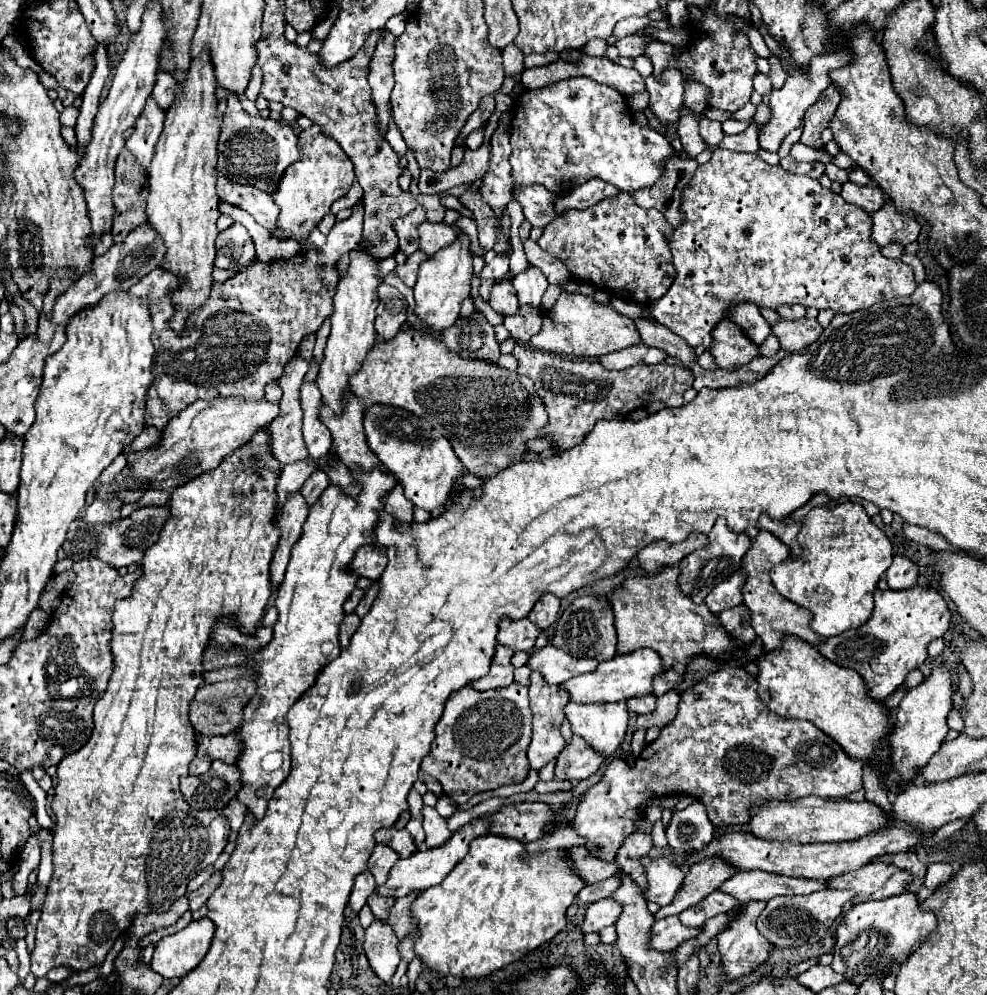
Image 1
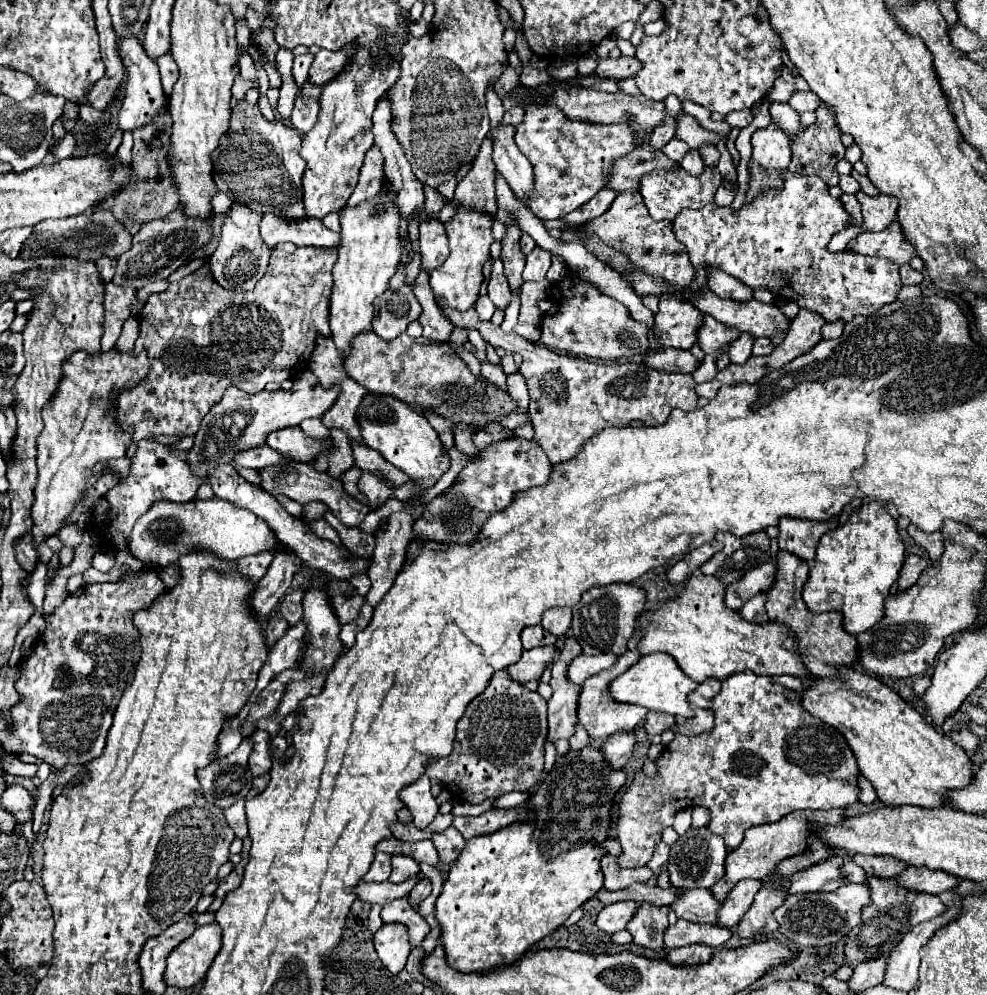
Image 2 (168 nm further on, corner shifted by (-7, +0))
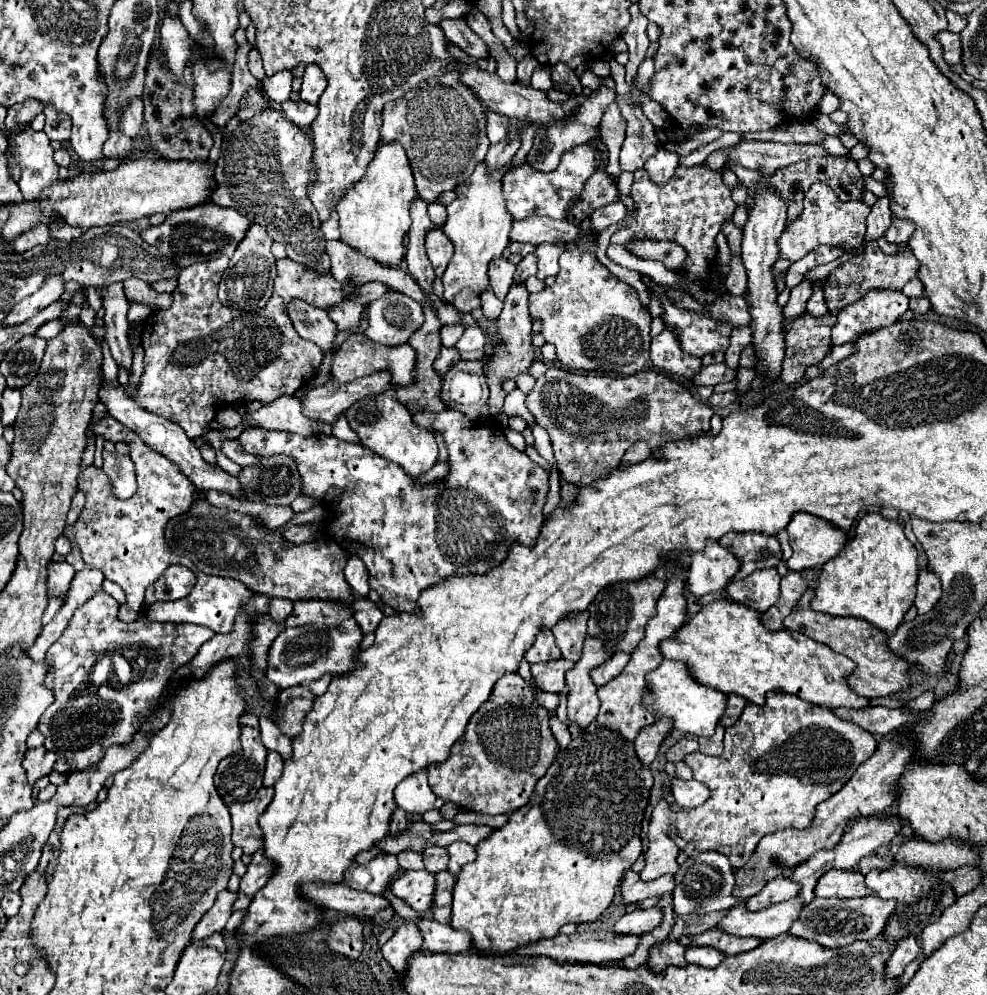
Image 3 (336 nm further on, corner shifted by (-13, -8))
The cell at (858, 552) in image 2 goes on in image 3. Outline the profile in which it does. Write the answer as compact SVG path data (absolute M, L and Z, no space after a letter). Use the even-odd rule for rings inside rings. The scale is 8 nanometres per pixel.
M868 513L856 525L854 539L822 567L812 609L838 617L858 617L886 633L894 633L906 611L914 605L916 557L916 549L906 539L904 527L898 521L888 521L880 513Z

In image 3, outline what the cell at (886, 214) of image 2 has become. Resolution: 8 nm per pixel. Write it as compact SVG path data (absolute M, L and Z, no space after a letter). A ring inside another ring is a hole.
M894 219L894 223L890 225L890 229L886 231L886 241L890 243L908 243L908 239L912 237L912 233L916 231L916 227L908 221L900 221L900 219Z

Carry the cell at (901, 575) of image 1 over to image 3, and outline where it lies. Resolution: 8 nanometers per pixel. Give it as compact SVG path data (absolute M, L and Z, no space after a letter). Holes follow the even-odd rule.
M920 571L918 577L918 593L916 593L916 609L918 613L928 613L942 595L940 579L932 571Z

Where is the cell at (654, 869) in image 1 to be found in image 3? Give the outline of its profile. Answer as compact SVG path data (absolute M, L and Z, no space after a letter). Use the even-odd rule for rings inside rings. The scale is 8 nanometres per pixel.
M794 897L776 905L770 905L762 911L748 911L744 905L730 909L718 929L730 931L738 937L760 937L772 939L782 933L788 933L792 923L798 919L804 909L804 901Z

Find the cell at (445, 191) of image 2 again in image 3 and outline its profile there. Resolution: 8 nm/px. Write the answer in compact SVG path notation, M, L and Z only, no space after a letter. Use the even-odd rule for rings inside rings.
M433 202L428 206L428 216L431 220L431 230L441 228L446 222L446 204Z

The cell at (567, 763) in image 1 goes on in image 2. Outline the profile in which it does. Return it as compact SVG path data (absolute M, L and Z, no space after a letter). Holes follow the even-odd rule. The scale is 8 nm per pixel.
M634 731L618 733L618 735L614 733L604 745L600 745L606 765L614 769L622 769L626 765L626 761L632 755L632 749L634 749Z

